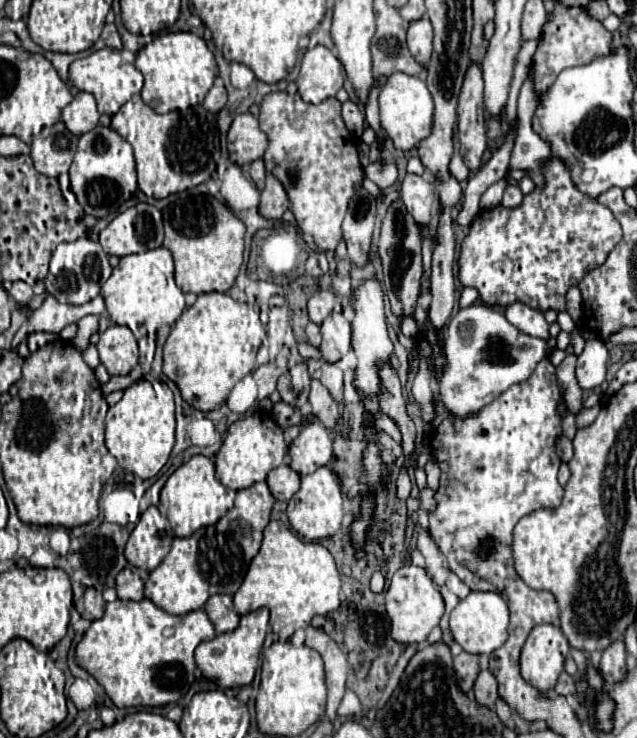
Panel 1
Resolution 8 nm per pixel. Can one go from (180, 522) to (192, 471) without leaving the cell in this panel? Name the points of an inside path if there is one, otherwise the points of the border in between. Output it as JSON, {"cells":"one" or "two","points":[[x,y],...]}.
{"cells":"one","points":[[181,515]]}

